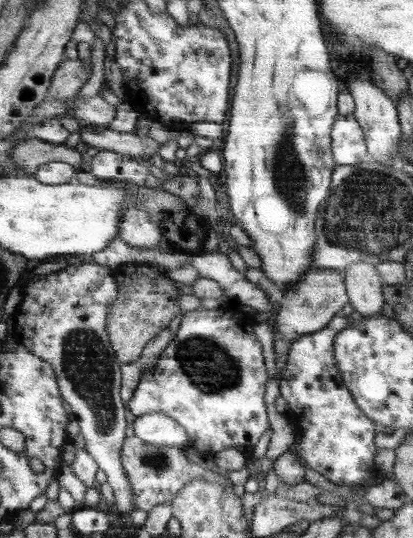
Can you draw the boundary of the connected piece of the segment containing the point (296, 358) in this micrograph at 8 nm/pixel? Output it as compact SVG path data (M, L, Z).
M338 314L324 329L295 338L289 344L286 364L277 371L276 382L289 409L284 415L295 429L300 448L297 461L302 460L304 469L323 475L335 485L351 487L379 473L373 470L373 423L360 412L335 366L333 338L347 325L345 317Z

